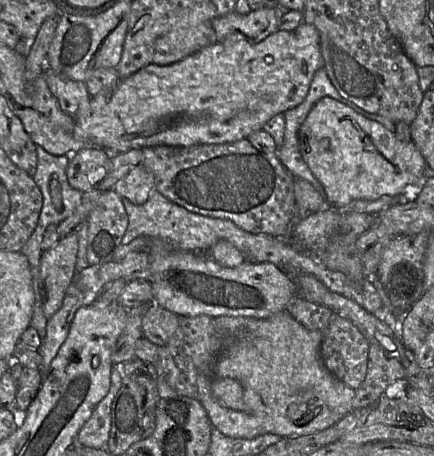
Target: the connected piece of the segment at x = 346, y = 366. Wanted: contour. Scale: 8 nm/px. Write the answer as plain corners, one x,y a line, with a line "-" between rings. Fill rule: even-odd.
297,295
290,299
286,311
308,330
322,333
319,354
325,368
354,390
359,388
367,373
369,355
369,342
359,330
349,320
334,313
330,308
311,303

